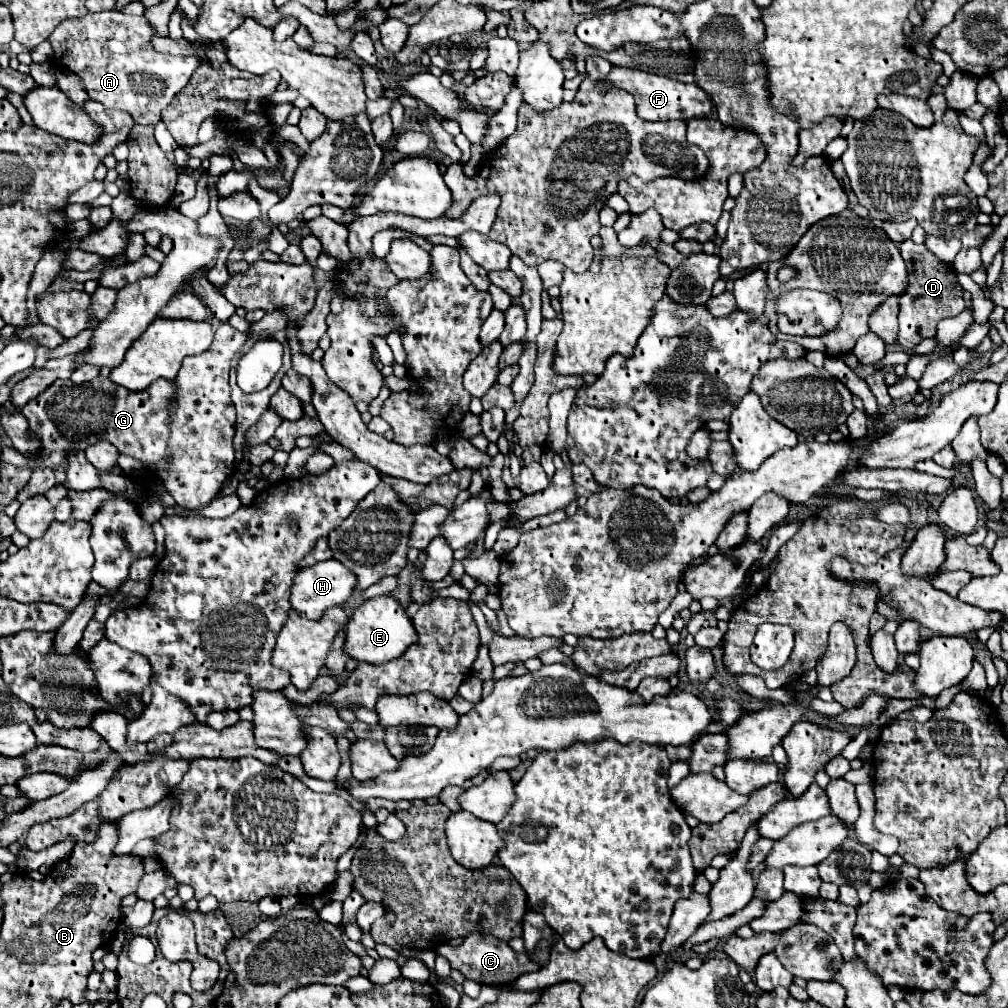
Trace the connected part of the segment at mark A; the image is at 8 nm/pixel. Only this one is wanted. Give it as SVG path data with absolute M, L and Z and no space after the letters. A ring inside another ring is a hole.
M122 11L86 13L82 17L66 19L56 27L48 41L54 49L54 61L84 81L90 99L104 107L128 111L138 125L158 123L160 113L144 113L152 111L148 101L156 97L166 101L174 99L174 95L190 81L196 65L200 65L198 57L174 57L154 51L152 29L146 17L124 15Z

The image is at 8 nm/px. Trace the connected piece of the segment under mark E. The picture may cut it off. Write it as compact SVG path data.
M380 595L370 601L364 601L358 609L354 609L346 625L344 651L348 653L348 657L356 661L380 665L384 661L392 661L400 657L414 643L416 643L416 631L412 629L412 621L406 615L404 607L390 595Z

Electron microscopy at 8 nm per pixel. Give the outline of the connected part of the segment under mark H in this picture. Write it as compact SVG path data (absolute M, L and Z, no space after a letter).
M334 559L320 561L320 563L316 563L316 565L302 567L302 569L296 573L296 579L294 579L292 589L290 589L290 605L292 605L292 609L294 609L300 617L318 619L318 617L324 613L324 609L346 603L348 597L350 597L352 591L354 591L354 585L356 585L356 577L354 577L352 571L344 569L344 565L340 565L340 563L334 561Z

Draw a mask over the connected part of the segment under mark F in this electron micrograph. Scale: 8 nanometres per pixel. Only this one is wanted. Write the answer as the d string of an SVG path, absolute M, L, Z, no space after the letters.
M612 67L612 71L604 79L610 87L622 89L630 93L636 101L636 113L644 121L670 121L680 119L688 121L694 117L704 117L712 113L712 101L708 101L708 93L704 93L696 83L680 83L666 75L646 73L640 69L628 69L628 67Z

